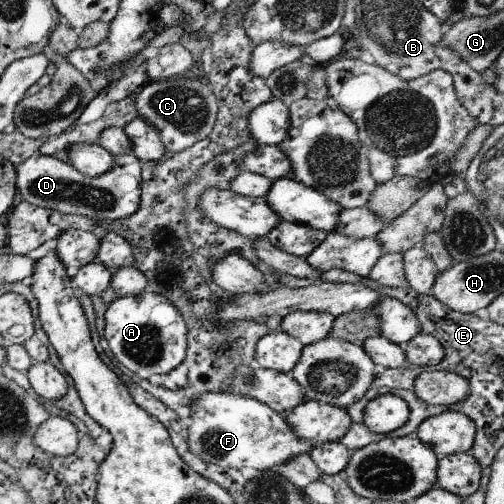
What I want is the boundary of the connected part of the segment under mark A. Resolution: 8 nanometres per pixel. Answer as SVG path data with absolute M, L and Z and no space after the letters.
M149 291L118 298L108 305L105 338L118 362L136 373L142 380L150 381L153 376L172 372L187 355L187 326L183 316L164 296Z

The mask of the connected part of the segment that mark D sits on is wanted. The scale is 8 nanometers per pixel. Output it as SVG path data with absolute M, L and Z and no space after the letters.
M132 153L114 156L116 166L98 177L83 176L70 163L38 154L15 166L17 190L34 207L46 207L65 214L83 215L98 221L128 218L140 206L142 162Z

